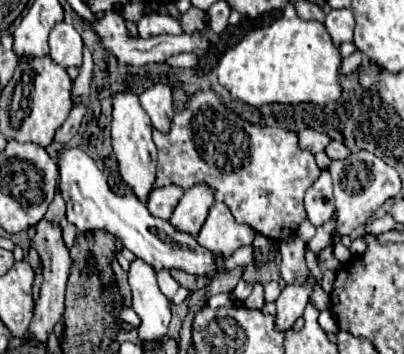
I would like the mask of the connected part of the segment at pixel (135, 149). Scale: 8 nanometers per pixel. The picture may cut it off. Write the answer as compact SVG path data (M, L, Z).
M116 93L112 97L112 107L112 147L120 165L120 175L132 187L136 197L146 203L146 197L152 191L156 169L156 147L152 141L150 117L144 113L142 105L138 103L138 95L134 93Z

